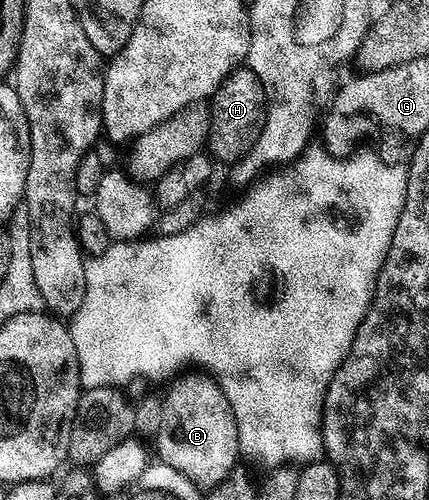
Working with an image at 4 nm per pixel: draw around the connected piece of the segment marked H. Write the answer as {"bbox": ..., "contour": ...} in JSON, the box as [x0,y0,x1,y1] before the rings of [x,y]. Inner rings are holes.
{"bbox":[207,68,266,163],"contour":[[[247,68],[233,70],[210,99],[207,153],[217,163],[237,162],[251,150],[252,145],[258,140],[265,113],[266,99],[258,76],[254,76],[254,72]]]}

